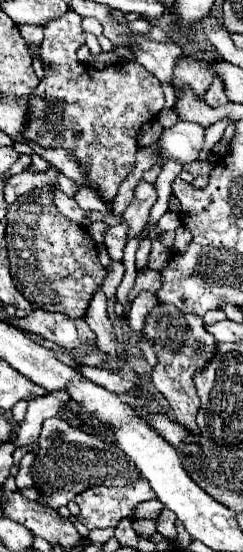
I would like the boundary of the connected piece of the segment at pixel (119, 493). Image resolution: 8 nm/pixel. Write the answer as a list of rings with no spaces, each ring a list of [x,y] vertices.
[[[143,476],[121,488],[93,486],[75,498],[79,506],[77,520],[89,530],[115,528],[123,518],[133,518],[139,502],[153,498],[155,492]]]

